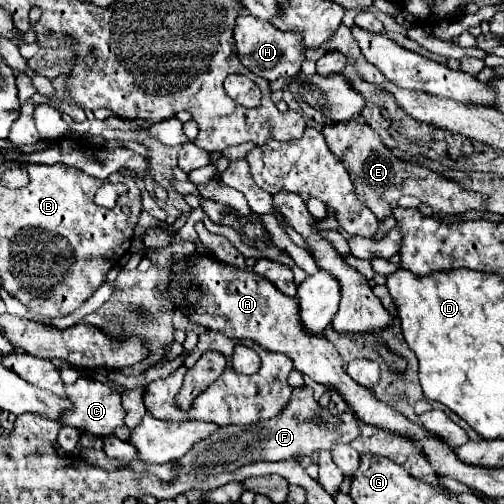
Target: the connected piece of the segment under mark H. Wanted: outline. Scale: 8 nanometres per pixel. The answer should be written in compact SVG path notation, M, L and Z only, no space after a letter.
M242 12L236 18L236 26L234 26L234 42L238 48L238 56L240 62L254 72L256 76L264 78L264 80L278 80L278 78L292 78L300 72L302 60L306 58L306 46L302 36L296 36L292 32L282 32L278 28L274 28L270 22L260 20L252 14Z

